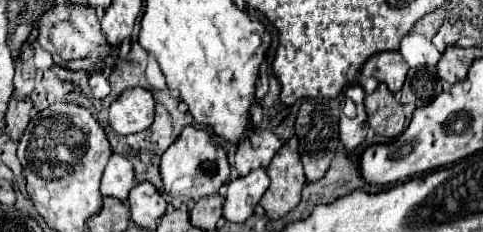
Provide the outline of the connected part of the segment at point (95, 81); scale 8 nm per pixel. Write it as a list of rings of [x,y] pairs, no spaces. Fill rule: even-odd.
[[[93,72],[93,74],[89,76],[89,86],[91,86],[91,90],[93,90],[93,96],[99,98],[99,100],[105,98],[105,96],[111,92],[111,86],[109,86],[105,74],[101,74],[101,72]]]

